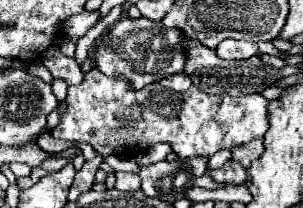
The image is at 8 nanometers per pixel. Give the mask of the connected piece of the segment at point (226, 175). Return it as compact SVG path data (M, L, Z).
M228 159L220 169L208 171L208 175L216 183L226 183L226 185L246 185L248 183L248 171L234 159Z

